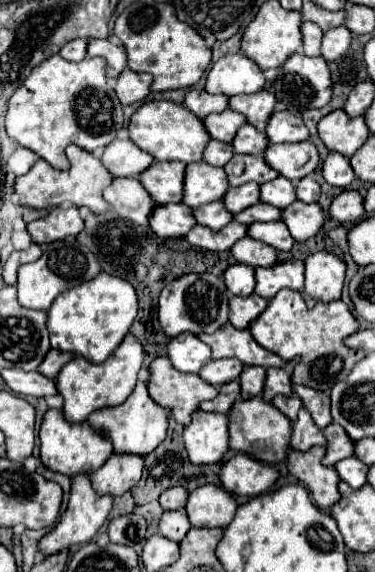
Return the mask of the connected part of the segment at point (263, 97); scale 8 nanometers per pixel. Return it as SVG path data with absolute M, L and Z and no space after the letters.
M261 89L253 95L235 95L229 97L229 109L241 113L249 125L253 125L259 131L265 131L267 125L267 117L273 113L275 107L275 95Z

